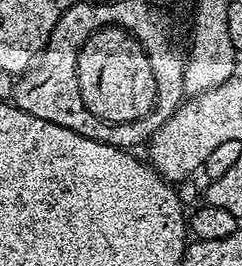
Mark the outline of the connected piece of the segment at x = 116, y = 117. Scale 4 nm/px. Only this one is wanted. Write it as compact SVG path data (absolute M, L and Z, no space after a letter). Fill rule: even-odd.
M117 26L99 29L85 42L78 54L78 90L89 112L107 123L129 123L154 111L158 82L148 51L130 31Z

